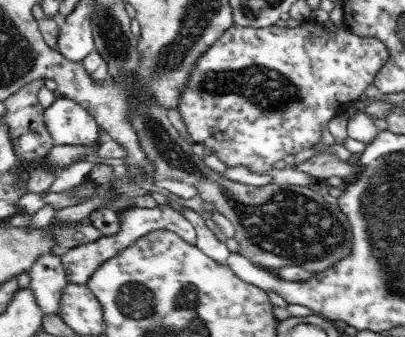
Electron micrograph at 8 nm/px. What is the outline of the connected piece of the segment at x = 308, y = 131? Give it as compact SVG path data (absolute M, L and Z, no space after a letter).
M330 20L324 22L324 24L308 21L295 28L280 28L276 25L266 28L251 28L234 23L220 36L218 41L214 42L206 52L202 52L200 58L194 62L194 68L190 70L188 80L186 80L186 88L178 96L177 109L192 140L204 147L209 147L212 154L225 164L226 169L246 167L254 174L264 175L266 172L274 171L274 163L282 160L287 154L295 155L304 148L310 148L312 144L320 142L320 130L327 126L332 118L342 114L352 101L357 100L369 84L373 84L373 78L378 74L380 68L386 64L386 60L388 60L388 49L380 39L349 34L346 28L339 30Z

